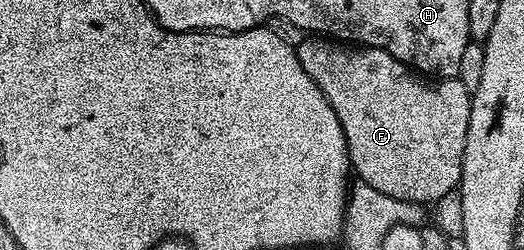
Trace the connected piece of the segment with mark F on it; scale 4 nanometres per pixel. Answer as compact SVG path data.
M305 37L302 43L296 44L296 49L299 65L303 65L303 69L307 69L307 73L313 78L315 85L319 85L323 97L327 97L331 109L335 109L335 117L339 117L339 125L343 129L343 137L347 141L347 149L349 150L349 166L352 174L360 182L379 189L379 193L387 193L391 197L399 197L403 201L415 201L426 205L432 205L437 202L439 197L458 190L461 182L461 170L463 169L463 149L467 145L467 121L471 117L471 93L463 85L461 79L430 81L428 78L414 73L398 59L391 57L391 53L387 53L383 49L360 45L349 46L329 37Z

